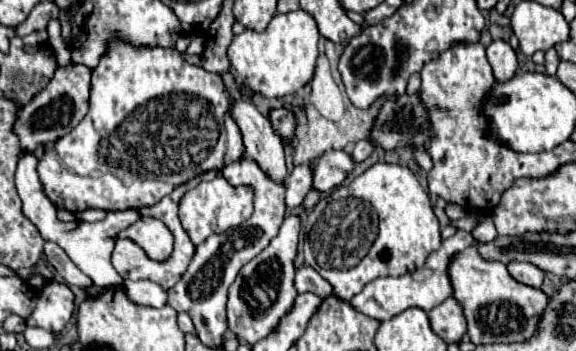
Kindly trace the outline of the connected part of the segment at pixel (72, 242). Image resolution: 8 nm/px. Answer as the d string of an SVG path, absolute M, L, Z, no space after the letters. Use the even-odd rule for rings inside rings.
M26 153L22 155L20 163L18 163L18 169L16 169L16 189L18 189L18 195L22 199L22 209L24 209L24 215L36 225L36 229L40 231L40 235L46 239L46 241L54 241L58 243L66 253L68 257L94 281L94 285L98 287L112 287L112 285L122 285L124 279L120 279L120 275L116 273L116 269L112 267L111 254L114 249L114 241L118 237L118 233L122 229L126 229L128 225L136 223L140 219L140 213L136 209L128 209L128 211L110 211L106 215L104 221L96 221L96 223L84 223L84 221L72 221L72 223L62 223L58 217L56 217L56 207L52 205L52 201L46 197L46 195L40 195L42 191L42 185L40 185L40 179L38 179L38 173L36 173L36 163L38 159L32 155L32 153Z

